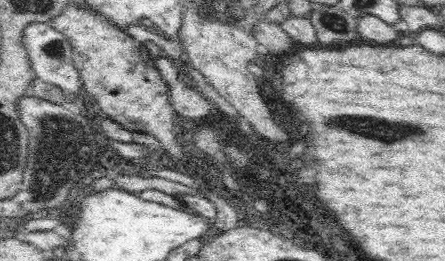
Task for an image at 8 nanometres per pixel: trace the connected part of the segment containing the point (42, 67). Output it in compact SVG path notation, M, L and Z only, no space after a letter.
M35 22L24 29L23 45L37 78L48 82L48 84L58 86L66 95L82 96L83 89L79 79L79 72L73 59L73 48L64 34L56 30L55 27L50 26L49 23Z

